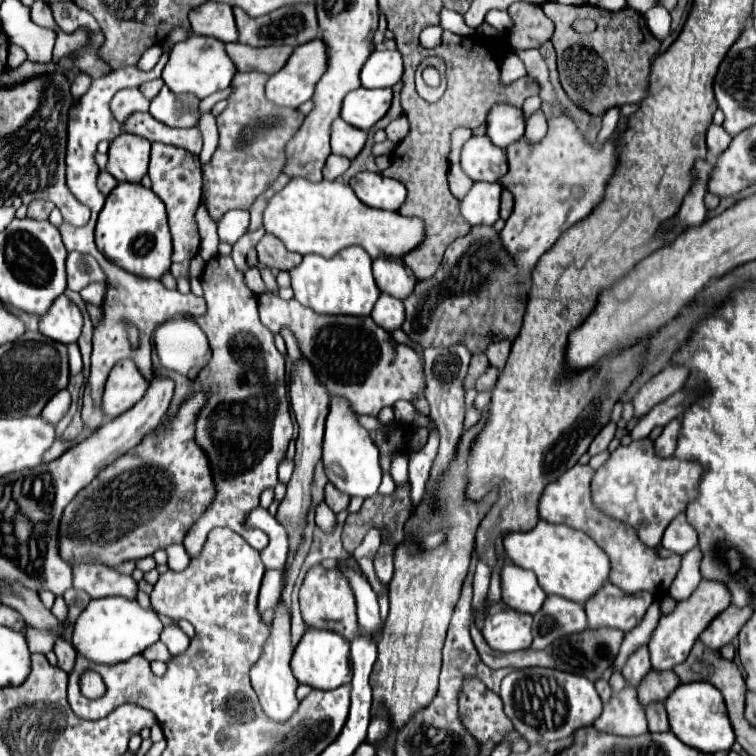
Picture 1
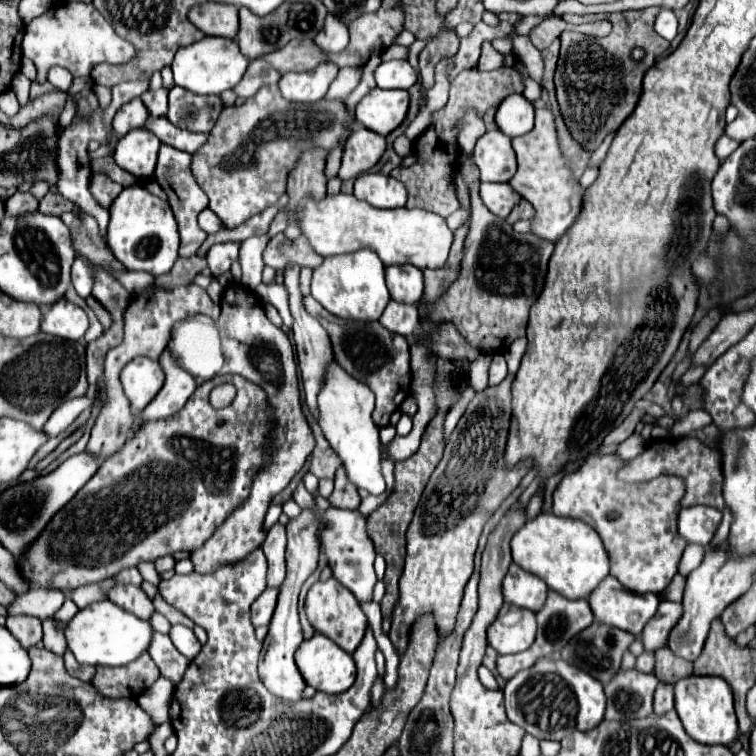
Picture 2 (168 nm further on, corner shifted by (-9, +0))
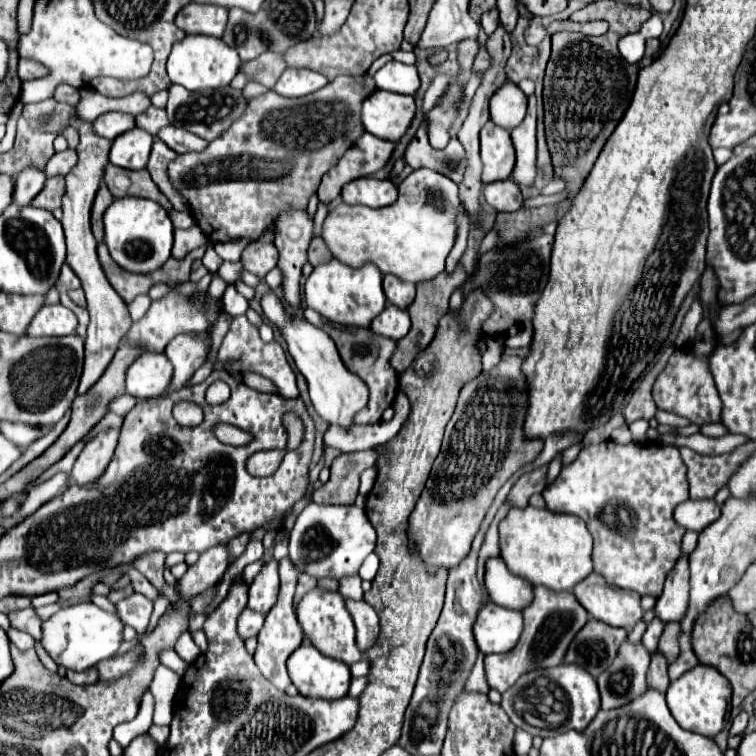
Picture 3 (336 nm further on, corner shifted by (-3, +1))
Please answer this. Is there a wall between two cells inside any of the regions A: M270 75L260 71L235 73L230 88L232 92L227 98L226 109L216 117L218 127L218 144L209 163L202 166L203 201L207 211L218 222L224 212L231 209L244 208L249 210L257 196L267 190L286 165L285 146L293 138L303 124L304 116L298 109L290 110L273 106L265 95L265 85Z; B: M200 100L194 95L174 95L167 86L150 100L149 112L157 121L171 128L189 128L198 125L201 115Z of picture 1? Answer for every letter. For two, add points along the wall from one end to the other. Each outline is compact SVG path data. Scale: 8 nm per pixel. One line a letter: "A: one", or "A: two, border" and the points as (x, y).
A: one
B: one

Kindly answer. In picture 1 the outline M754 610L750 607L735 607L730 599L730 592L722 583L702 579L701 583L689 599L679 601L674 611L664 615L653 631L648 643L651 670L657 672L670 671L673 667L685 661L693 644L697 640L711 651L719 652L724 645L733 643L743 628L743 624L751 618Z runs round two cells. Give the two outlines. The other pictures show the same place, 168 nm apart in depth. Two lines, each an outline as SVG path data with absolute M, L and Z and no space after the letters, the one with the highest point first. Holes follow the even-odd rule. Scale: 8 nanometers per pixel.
M702 579L691 597L677 602L674 611L669 615L664 615L660 619L660 623L657 624L656 630L653 631L652 639L648 643L651 670L657 672L670 671L685 661L693 644L699 640L701 633L707 629L713 618L725 611L729 605L732 605L732 602L726 586L722 586L722 583Z
M729 605L725 611L713 618L707 629L701 633L699 640L711 651L719 652L724 645L733 643L743 628L743 624L751 618L754 610L750 607Z

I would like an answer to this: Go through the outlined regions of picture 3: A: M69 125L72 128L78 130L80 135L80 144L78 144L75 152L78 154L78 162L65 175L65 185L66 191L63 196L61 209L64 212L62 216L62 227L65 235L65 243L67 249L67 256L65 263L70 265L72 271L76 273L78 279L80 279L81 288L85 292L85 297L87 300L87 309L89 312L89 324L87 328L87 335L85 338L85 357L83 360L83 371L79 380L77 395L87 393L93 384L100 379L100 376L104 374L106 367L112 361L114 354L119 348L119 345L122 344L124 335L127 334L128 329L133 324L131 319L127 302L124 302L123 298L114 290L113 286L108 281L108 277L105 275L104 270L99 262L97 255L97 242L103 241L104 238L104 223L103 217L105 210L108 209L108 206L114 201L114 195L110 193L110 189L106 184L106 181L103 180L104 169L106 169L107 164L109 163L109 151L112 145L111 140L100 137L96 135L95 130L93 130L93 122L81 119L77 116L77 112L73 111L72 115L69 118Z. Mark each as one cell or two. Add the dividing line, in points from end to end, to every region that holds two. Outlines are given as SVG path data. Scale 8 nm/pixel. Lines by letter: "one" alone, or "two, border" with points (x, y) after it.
A: two, border (102, 178), (90, 209), (90, 228), (97, 241)

